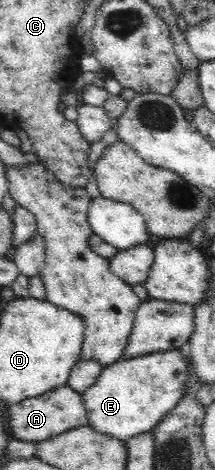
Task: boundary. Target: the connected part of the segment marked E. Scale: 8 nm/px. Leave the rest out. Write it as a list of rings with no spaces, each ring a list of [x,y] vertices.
[[[182,349],[120,359],[100,370],[99,377],[81,393],[89,426],[122,442],[150,432],[186,393],[187,364]]]

